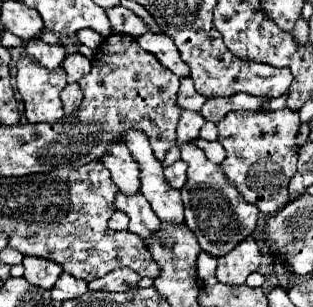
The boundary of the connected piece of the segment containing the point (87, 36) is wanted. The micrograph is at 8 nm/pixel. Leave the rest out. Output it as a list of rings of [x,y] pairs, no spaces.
[[[83,29],[83,31],[79,31],[77,35],[79,35],[79,41],[83,43],[83,45],[87,45],[87,47],[91,47],[91,49],[97,49],[99,47],[99,43],[103,41],[103,37],[99,35],[99,33],[85,33],[87,29]]]

